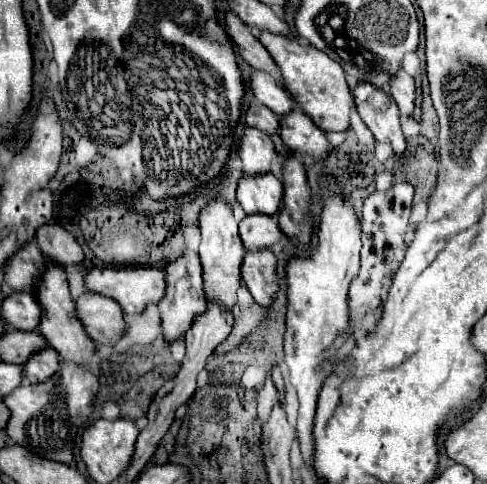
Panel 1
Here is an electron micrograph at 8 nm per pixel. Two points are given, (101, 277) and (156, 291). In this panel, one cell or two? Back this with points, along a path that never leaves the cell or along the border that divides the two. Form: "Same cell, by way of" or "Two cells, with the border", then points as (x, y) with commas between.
Same cell, by way of (128, 279)

